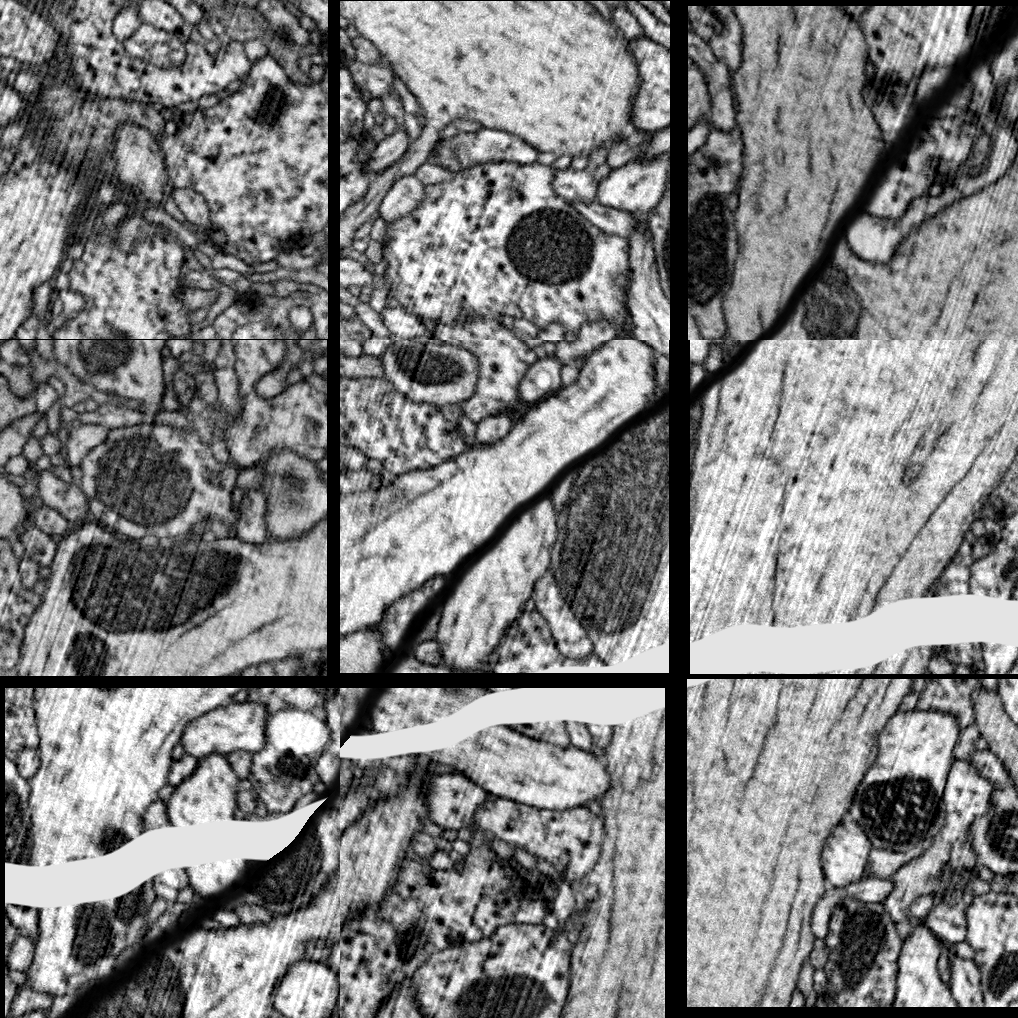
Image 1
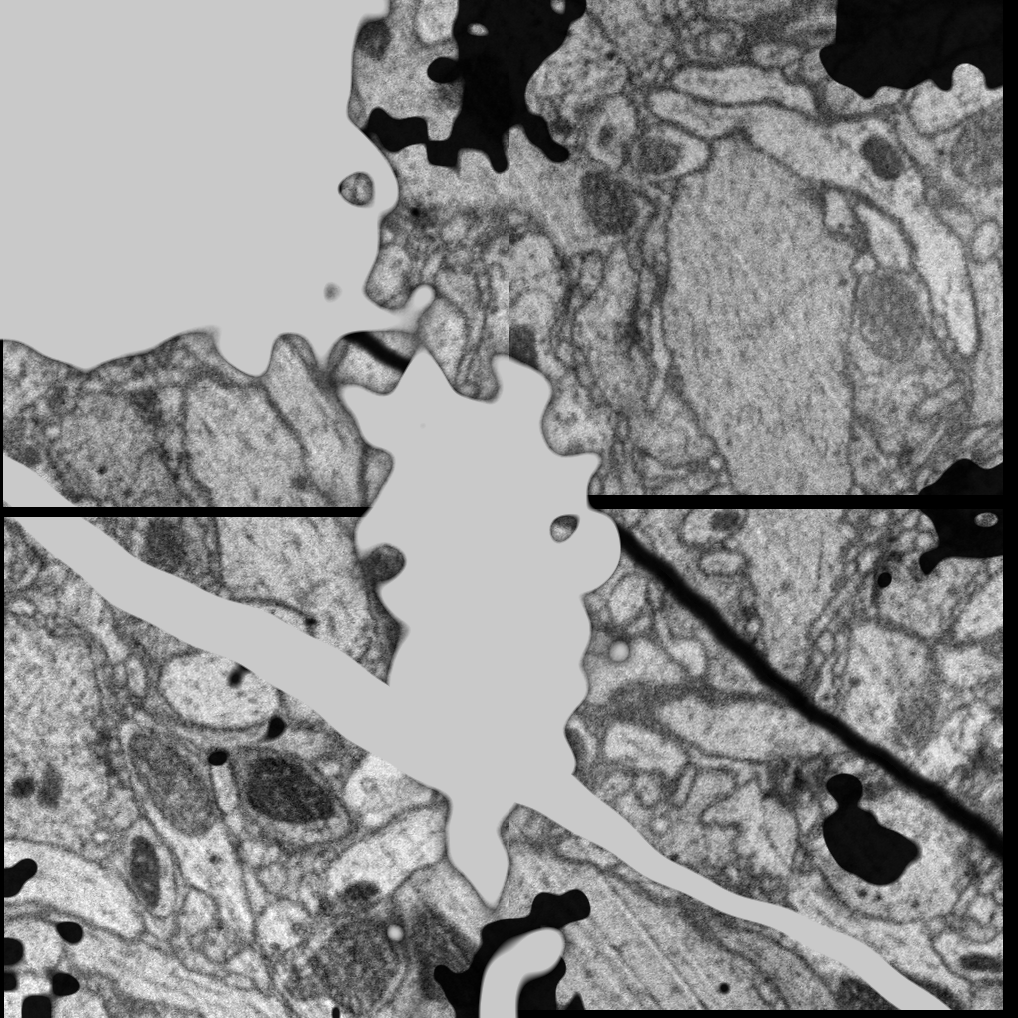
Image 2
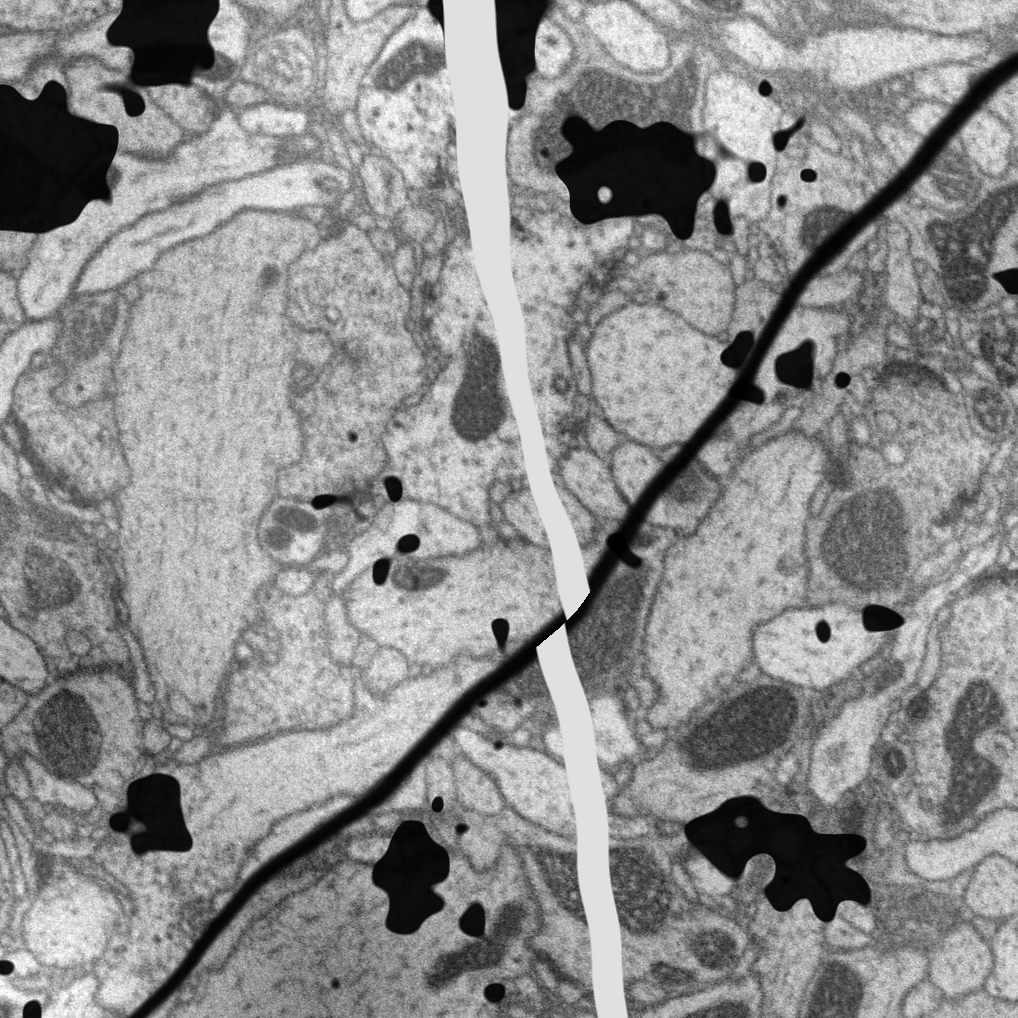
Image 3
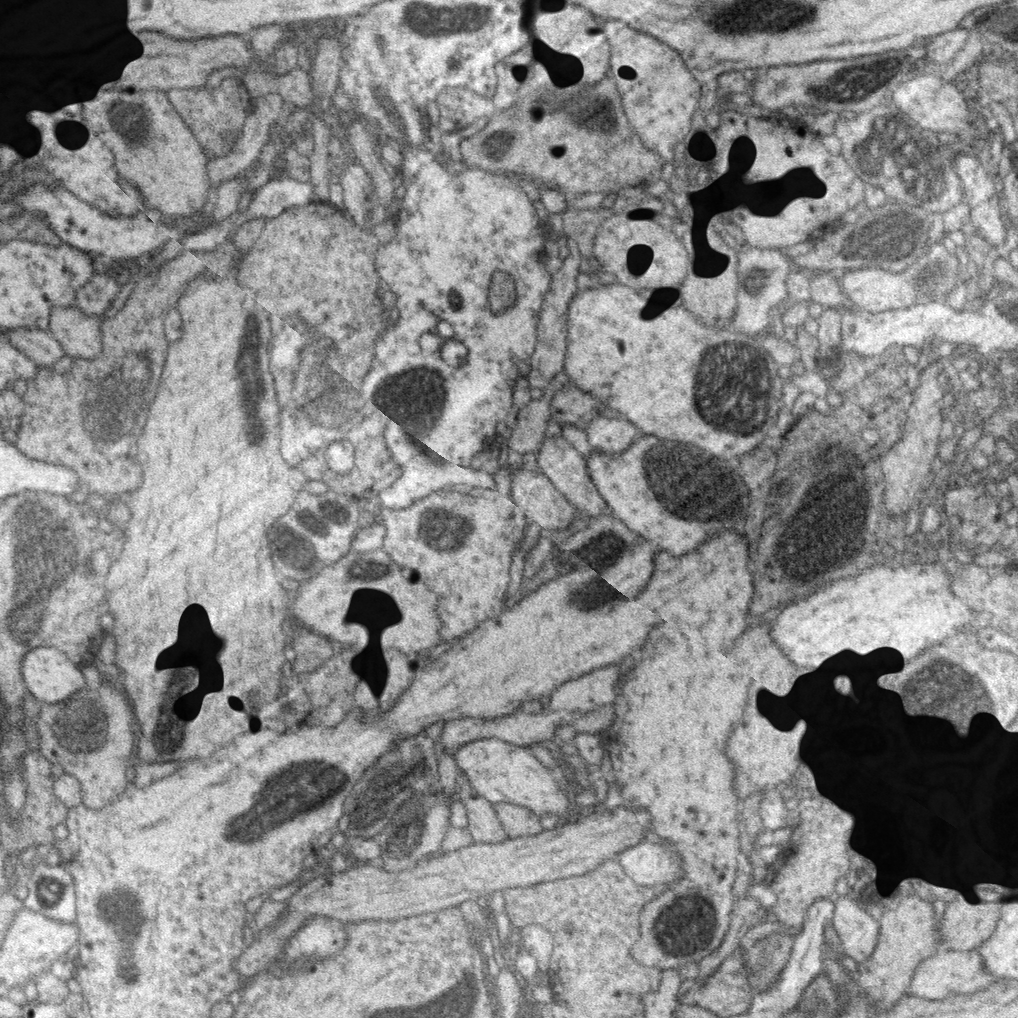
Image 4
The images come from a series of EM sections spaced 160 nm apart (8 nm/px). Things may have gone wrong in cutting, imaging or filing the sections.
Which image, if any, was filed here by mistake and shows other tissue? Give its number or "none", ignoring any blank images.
1

